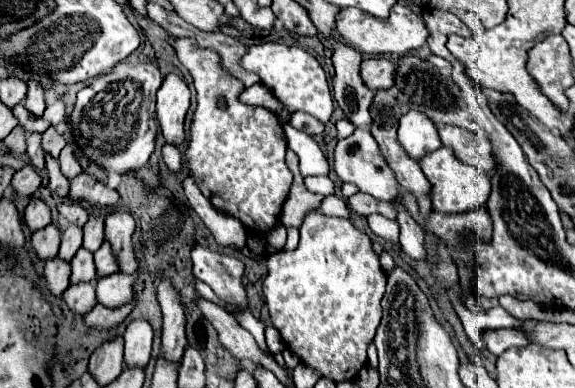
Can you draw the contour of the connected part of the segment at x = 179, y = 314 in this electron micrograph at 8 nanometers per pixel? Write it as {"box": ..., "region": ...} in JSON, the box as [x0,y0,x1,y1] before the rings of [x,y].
{"box":[158,277,186,361],"region":[[[162,277],[158,285],[158,301],[164,315],[162,327],[162,355],[168,361],[180,361],[186,347],[186,313],[182,301],[170,279]]]}

